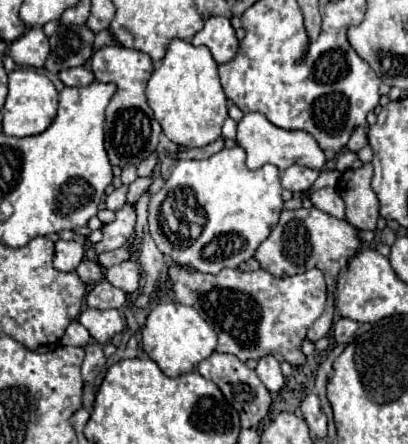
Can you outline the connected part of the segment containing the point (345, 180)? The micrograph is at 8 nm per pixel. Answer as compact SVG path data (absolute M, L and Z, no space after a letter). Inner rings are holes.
M365 163L341 175L337 191L345 201L345 217L359 229L375 229L379 217L379 201L371 189L373 167Z

